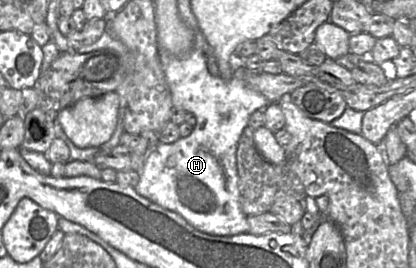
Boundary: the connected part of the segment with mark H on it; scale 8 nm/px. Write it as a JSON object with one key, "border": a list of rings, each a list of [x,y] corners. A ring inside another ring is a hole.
{"border":[[[160,49],[160,59],[169,85],[174,107],[182,108],[196,119],[193,132],[172,144],[159,144],[150,150],[140,169],[140,178],[134,187],[141,196],[182,216],[197,230],[218,236],[234,236],[248,233],[247,217],[240,205],[236,150],[238,140],[248,126],[250,116],[265,109],[270,103],[261,94],[248,89],[234,75],[229,80],[212,76],[206,66],[202,49],[193,49],[182,57],[176,57]]]}

